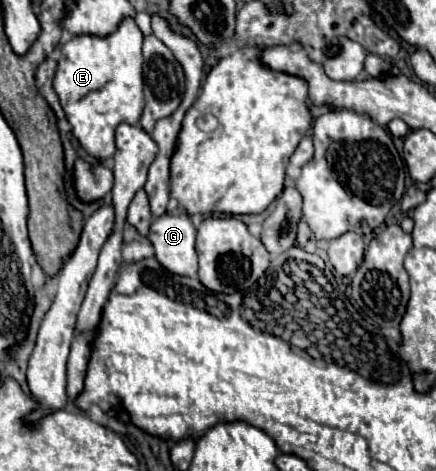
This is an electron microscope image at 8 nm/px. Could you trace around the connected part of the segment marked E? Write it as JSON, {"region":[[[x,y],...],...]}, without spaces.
{"region":[[[125,18],[107,38],[73,36],[61,46],[61,58],[53,86],[65,116],[73,126],[73,136],[79,140],[81,148],[97,160],[107,160],[115,154],[115,128],[121,122],[137,126],[143,114],[145,98],[141,46],[143,34],[131,18]]]}

